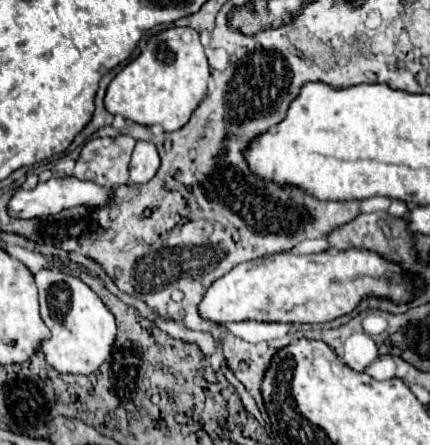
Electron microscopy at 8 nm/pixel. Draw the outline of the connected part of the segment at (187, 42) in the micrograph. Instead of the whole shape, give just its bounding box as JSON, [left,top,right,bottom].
[103,26,209,132]

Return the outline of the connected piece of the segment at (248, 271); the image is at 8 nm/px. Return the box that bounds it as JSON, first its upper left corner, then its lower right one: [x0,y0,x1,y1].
[199,248,411,324]

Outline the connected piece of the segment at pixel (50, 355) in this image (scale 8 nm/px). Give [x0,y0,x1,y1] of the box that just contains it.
[35,270,115,376]

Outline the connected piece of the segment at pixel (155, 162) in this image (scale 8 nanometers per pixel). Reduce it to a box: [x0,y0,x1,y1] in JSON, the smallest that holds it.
[129,142,159,184]

